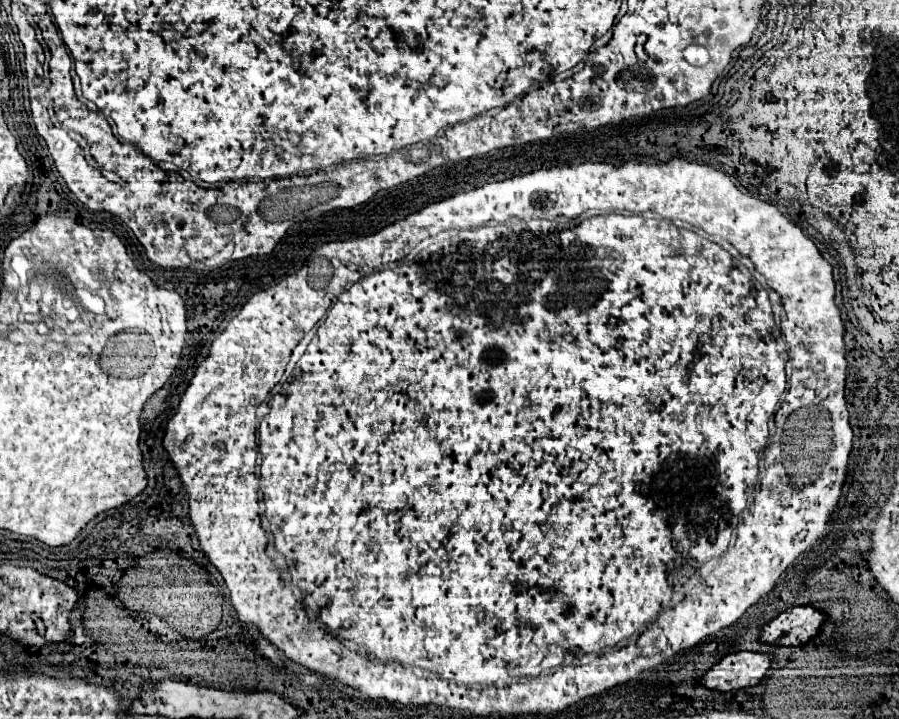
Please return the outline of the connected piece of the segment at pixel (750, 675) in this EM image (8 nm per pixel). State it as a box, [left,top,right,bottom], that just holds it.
[702,651,772,691]

